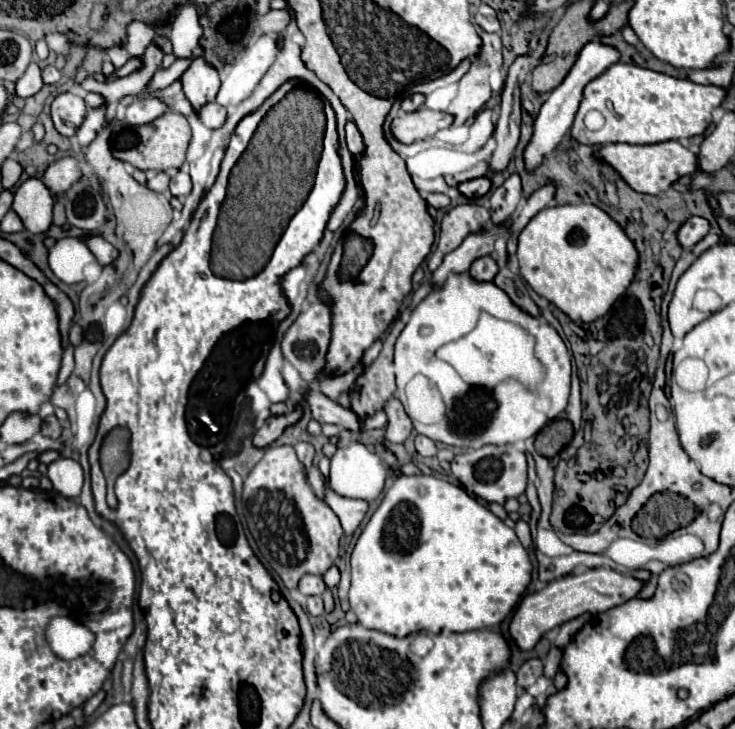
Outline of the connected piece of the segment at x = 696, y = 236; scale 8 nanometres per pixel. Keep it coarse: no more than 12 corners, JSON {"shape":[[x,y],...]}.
{"shape":[[694,216],[678,230],[682,248],[692,248],[708,234],[708,220]]}

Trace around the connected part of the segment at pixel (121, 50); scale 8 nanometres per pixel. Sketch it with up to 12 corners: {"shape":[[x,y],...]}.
{"shape":[[122,45],[110,48],[108,58],[116,69],[130,58]]}

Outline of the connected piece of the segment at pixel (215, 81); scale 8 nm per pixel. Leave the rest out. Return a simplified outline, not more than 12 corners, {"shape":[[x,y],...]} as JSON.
{"shape":[[202,56],[182,74],[194,110],[216,100],[220,78]]}

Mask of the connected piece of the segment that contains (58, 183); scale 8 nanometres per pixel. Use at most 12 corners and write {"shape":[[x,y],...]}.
{"shape":[[78,160],[54,162],[42,182],[54,194],[68,192],[82,176]]}

